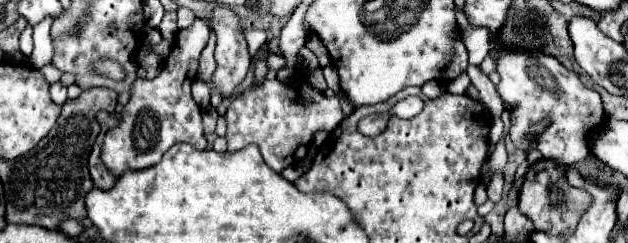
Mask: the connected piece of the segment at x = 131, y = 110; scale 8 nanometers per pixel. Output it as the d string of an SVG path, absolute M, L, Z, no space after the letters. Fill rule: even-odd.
M196 18L190 28L178 32L172 52L168 54L160 74L154 80L136 78L130 90L130 102L122 112L122 122L104 136L102 162L114 176L120 176L124 170L150 168L176 142L186 142L194 148L206 148L206 138L202 132L202 110L194 102L190 86L196 78L198 56L208 44L208 36L208 22Z

